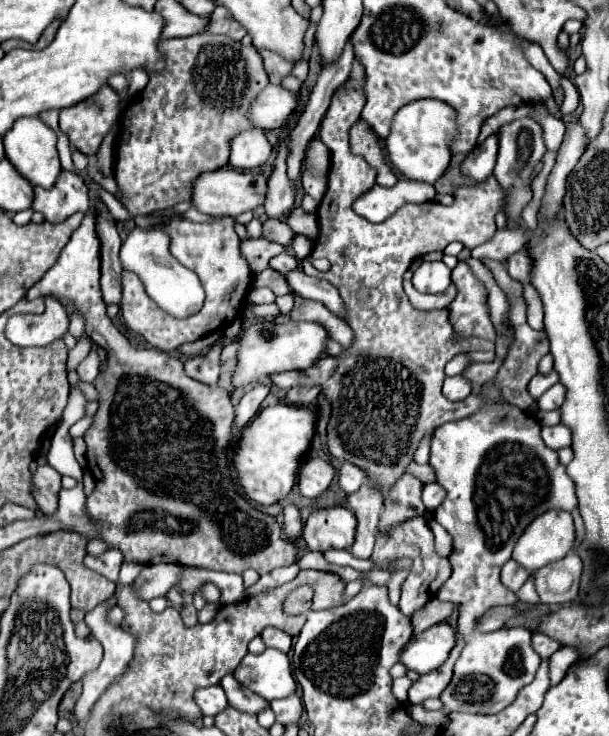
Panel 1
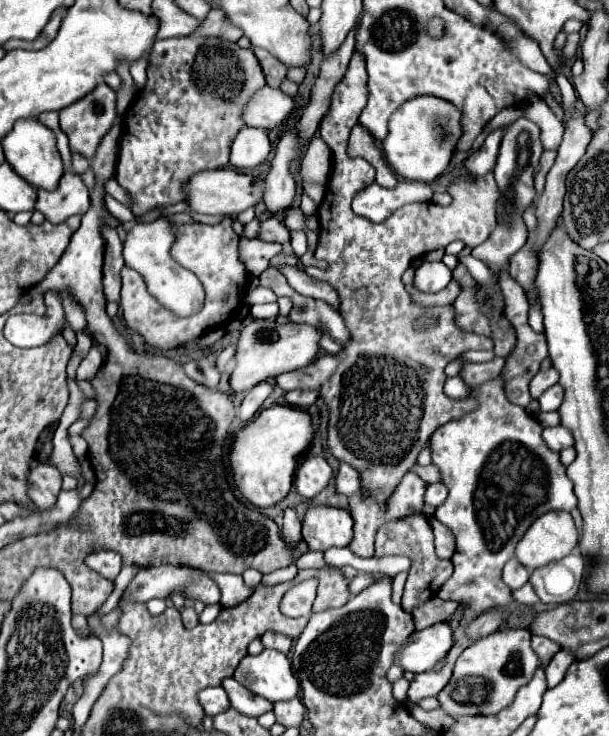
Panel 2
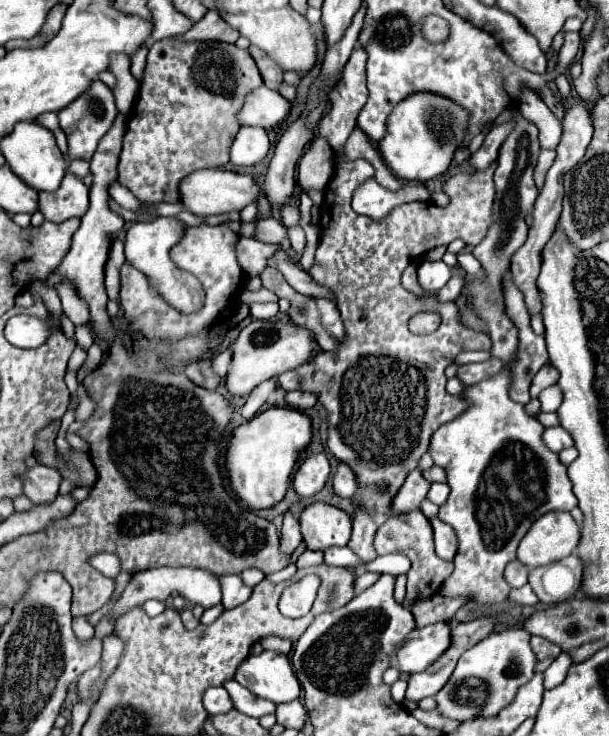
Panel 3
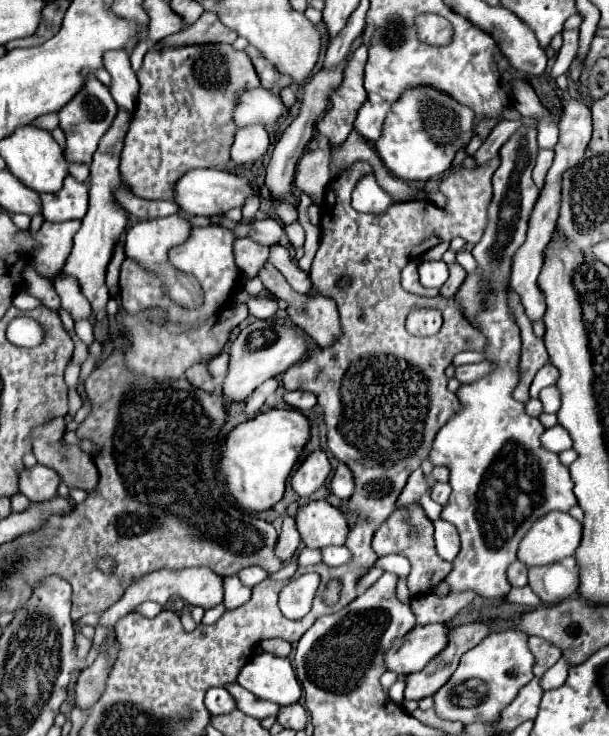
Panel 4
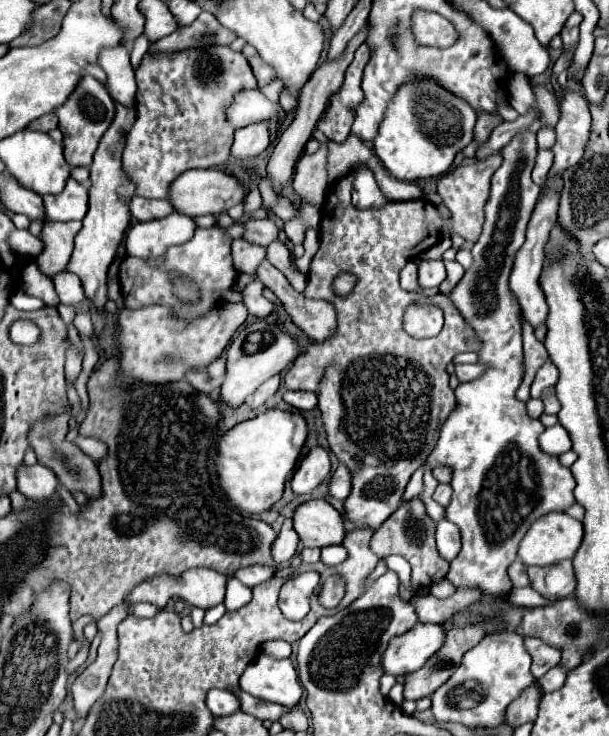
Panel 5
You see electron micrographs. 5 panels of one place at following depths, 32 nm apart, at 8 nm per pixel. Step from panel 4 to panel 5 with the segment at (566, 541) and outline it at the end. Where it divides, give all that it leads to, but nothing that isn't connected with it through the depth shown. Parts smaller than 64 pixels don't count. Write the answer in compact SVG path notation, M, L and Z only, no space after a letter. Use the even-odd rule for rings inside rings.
M550 512L536 520L520 542L518 558L526 566L548 566L574 558L584 538L582 522L564 512Z

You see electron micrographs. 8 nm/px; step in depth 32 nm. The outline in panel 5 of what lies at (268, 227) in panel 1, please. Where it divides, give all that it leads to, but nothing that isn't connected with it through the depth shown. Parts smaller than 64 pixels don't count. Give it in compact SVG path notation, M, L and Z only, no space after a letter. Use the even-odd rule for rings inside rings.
M268 218L266 220L246 220L242 222L244 226L244 240L252 242L252 244L258 244L258 246L268 246L272 240L278 238L278 228L274 222L270 222Z

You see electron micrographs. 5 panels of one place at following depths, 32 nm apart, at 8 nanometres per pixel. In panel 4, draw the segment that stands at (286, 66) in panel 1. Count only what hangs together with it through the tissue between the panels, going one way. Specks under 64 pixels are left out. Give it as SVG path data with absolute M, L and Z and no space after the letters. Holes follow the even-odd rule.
M246 46L246 52L248 52L248 56L250 56L250 60L252 60L254 68L256 68L256 74L260 76L260 86L270 88L280 78L276 68L268 60L264 60L262 54L254 46Z

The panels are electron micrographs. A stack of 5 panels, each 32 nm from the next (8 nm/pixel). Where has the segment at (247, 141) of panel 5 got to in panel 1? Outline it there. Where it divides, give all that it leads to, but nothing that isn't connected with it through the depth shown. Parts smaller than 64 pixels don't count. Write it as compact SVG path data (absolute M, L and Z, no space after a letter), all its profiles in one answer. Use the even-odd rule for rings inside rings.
M252 128L240 132L232 140L232 166L240 170L250 170L262 166L272 152L270 142L266 140L264 130Z

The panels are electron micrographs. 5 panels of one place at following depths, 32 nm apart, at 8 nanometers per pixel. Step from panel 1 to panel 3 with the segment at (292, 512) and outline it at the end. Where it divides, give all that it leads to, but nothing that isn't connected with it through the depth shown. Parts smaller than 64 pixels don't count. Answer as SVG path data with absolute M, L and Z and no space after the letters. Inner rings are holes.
M286 512L284 514L284 526L282 526L282 534L280 534L280 552L284 556L292 556L292 552L298 548L298 544L302 542L300 536L300 528L298 528L298 520Z

